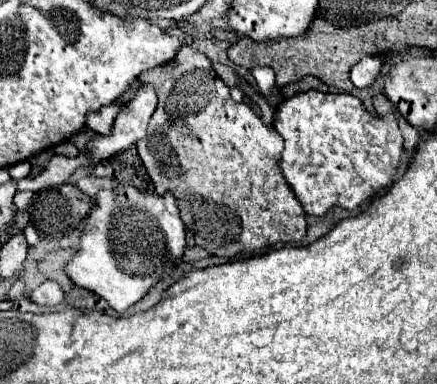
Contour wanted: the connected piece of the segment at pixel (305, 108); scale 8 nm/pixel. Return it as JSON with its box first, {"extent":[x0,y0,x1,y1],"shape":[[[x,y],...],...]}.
{"extent":[273,91,403,215],"shape":[[[301,91],[277,105],[273,125],[285,139],[281,171],[309,215],[323,215],[333,205],[351,211],[395,179],[403,151],[397,119],[393,113],[369,117],[353,95]]]}

